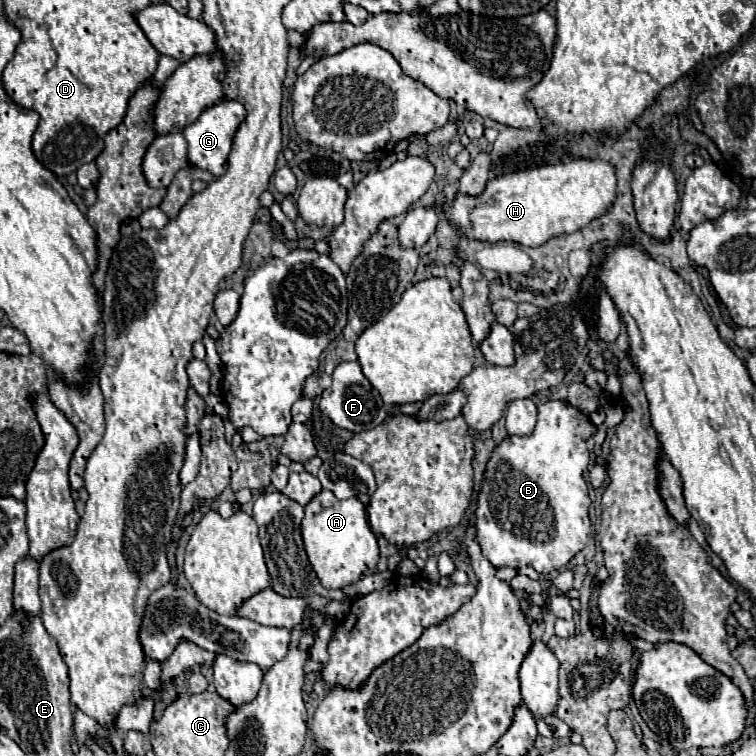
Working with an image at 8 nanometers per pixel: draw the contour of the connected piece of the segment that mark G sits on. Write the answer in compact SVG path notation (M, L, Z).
M224 99L224 101L208 107L208 109L204 109L202 115L198 117L198 121L194 121L192 125L182 129L182 135L188 141L188 161L190 161L190 165L194 165L198 169L206 169L216 177L224 175L234 133L238 131L244 117L246 117L246 109L238 101Z

